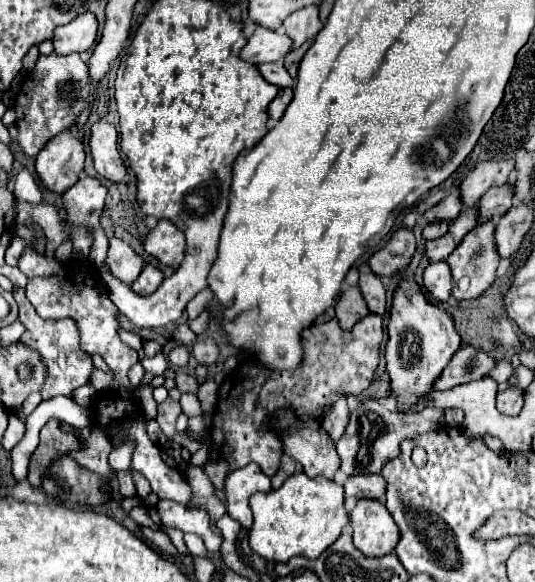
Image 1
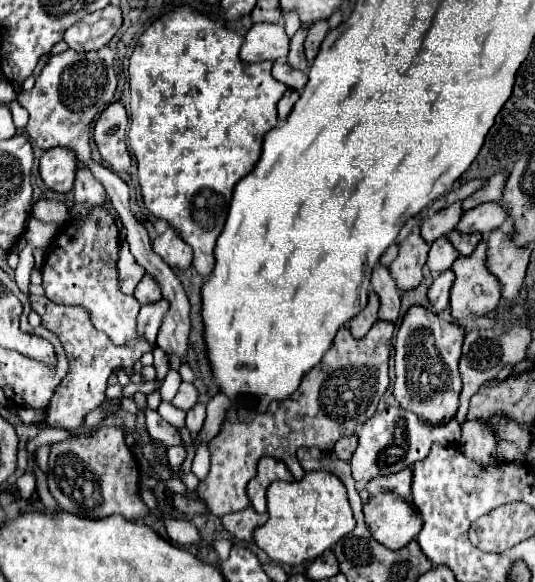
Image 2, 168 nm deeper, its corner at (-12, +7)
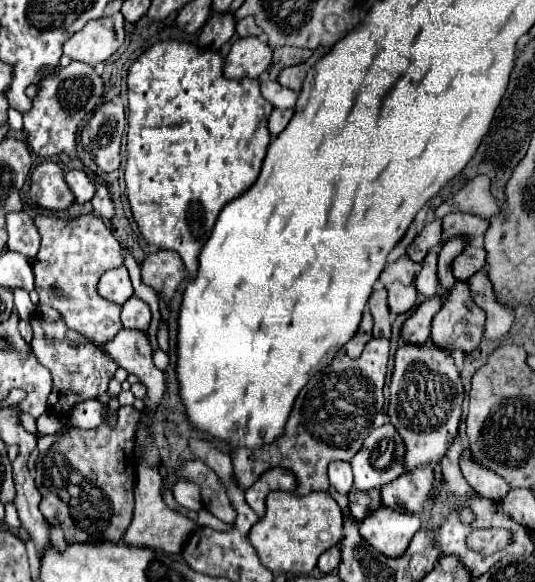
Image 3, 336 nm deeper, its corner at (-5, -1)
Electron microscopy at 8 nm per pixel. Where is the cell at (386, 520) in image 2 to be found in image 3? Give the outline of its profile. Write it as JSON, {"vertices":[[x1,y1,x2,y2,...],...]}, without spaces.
{"vertices":[[379,506,361,522,359,532,377,552,385,554,387,558,399,558,419,528,421,518,417,514]]}

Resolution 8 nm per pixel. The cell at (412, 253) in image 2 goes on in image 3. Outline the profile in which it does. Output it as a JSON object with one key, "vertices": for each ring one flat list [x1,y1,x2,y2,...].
{"vertices":[[401,256,399,260,385,266,381,272,381,282,389,292,389,308,395,314,407,312,415,306,417,290,415,276,421,270,421,264,409,260,409,256]]}

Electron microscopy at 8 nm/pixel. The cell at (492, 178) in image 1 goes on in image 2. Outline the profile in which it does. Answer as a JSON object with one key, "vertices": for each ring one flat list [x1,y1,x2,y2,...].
{"vertices":[[496,174,492,176,484,188,480,188,480,192,474,192,468,200,462,202,462,208,464,210,472,210,480,204,486,204,486,202,498,202,500,200,500,188,504,188,504,180,506,180,506,174]]}

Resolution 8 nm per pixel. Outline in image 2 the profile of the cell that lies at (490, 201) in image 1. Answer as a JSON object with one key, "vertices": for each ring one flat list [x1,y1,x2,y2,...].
{"vertices":[[482,204,480,208,472,208,464,212,464,216,458,222,458,232,462,234,472,234,472,232,492,232,500,228,506,222,508,216,504,216,504,210,500,204]]}

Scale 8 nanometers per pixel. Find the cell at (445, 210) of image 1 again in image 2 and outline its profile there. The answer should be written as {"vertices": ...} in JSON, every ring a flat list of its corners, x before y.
{"vertices":[[450,204,444,210,440,210,438,214,424,220,424,224,420,226,420,236,428,244,432,244,434,240,438,240,438,238,446,236,448,232,452,232,456,228,460,216,462,216,462,206,460,204]]}

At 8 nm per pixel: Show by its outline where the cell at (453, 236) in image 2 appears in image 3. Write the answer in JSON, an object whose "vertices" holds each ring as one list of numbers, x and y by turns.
{"vertices":[[467,244,467,248,453,260,453,274,457,276,457,280,467,280,483,266,485,266,485,248,475,248]]}

